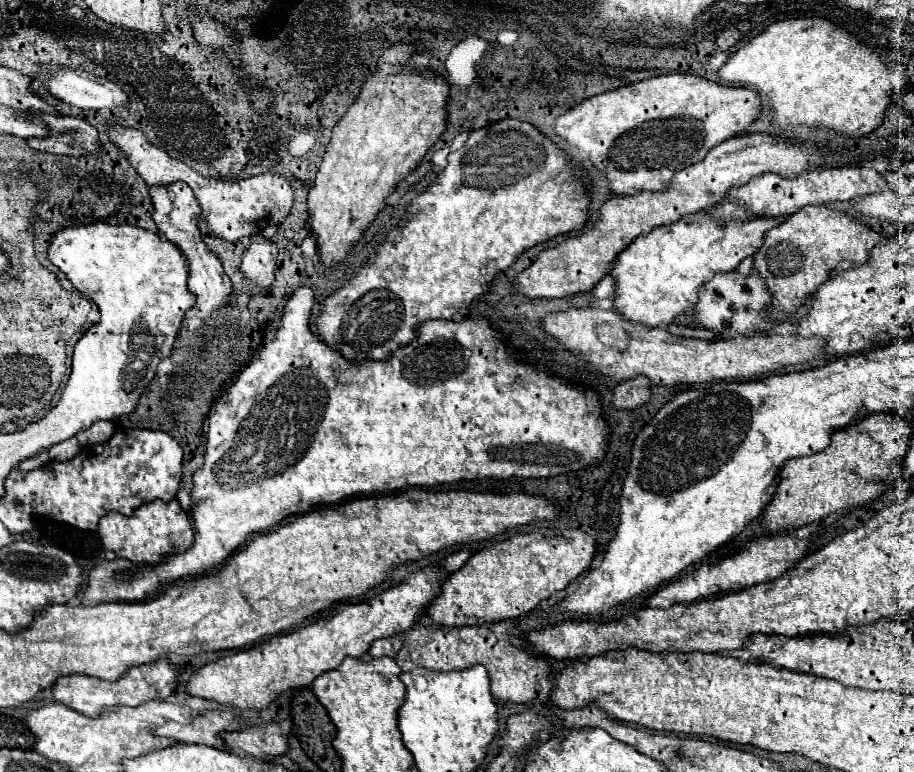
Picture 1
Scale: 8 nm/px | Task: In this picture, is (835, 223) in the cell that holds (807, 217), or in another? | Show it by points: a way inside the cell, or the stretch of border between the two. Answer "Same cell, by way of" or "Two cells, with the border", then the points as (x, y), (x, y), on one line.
Same cell, by way of (820, 223)

